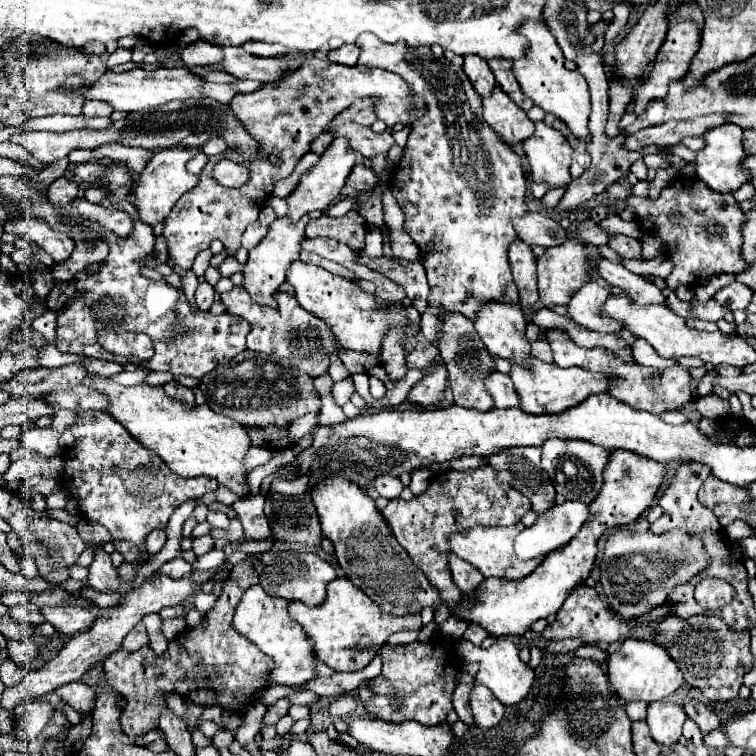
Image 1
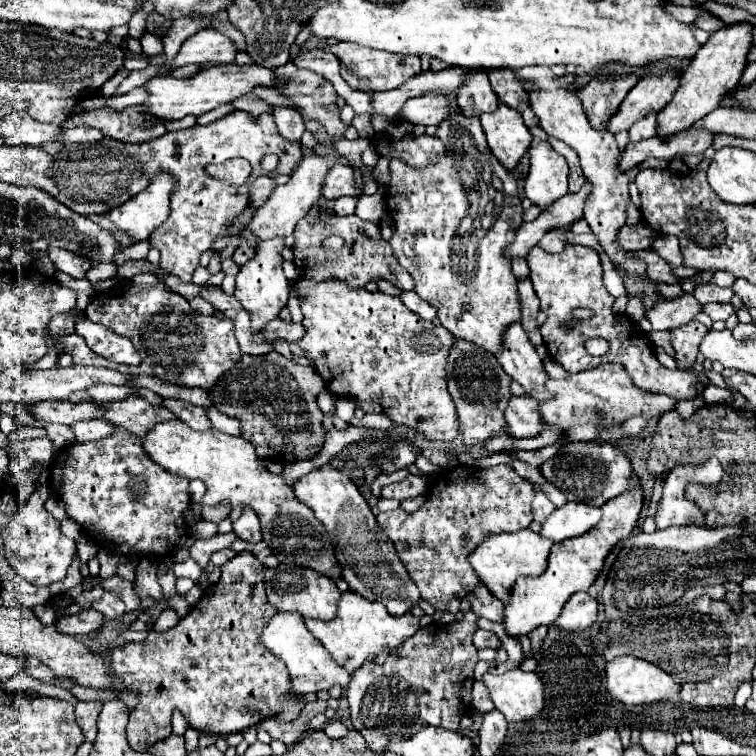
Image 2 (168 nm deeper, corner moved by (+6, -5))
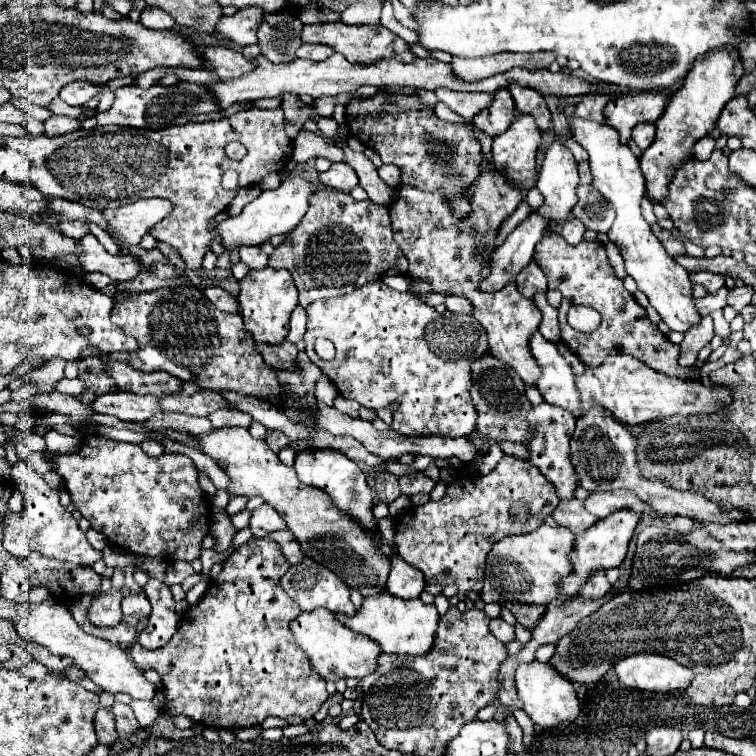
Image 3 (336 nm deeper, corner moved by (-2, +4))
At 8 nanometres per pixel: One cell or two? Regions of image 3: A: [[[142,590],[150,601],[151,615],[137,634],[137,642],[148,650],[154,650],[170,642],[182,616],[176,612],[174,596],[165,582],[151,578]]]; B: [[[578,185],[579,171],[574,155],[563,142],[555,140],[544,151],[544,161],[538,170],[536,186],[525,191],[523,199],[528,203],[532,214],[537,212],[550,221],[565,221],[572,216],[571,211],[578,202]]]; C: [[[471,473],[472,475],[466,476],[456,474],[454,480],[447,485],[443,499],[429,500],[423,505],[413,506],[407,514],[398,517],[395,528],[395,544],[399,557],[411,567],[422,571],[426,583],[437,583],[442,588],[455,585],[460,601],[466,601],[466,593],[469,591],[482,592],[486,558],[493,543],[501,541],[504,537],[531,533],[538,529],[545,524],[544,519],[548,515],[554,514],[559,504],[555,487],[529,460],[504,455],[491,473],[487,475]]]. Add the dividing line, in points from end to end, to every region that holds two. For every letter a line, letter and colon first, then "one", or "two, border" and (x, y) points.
A: one
B: two, border (536, 186), (543, 197), (543, 201), (537, 211)
C: one

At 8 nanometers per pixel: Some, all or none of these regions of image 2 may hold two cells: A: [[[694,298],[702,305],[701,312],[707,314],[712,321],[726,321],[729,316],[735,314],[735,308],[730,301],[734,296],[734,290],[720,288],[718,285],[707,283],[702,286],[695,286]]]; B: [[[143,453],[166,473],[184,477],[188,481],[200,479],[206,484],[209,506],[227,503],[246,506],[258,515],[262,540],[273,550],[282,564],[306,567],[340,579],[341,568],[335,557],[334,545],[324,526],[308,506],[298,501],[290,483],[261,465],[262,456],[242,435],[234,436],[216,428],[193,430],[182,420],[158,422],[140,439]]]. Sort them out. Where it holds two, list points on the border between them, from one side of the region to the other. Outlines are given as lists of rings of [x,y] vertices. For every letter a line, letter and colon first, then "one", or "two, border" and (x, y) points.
A: two, border (729, 303), (709, 302), (702, 305)
B: one

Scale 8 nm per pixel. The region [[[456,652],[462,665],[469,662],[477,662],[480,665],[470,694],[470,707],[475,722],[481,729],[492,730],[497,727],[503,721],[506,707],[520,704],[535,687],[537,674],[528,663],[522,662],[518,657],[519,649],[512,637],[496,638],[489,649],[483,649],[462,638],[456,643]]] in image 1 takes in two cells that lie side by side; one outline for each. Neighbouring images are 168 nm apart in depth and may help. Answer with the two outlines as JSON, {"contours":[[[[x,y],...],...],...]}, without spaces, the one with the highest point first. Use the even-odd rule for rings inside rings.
{"contours":[[[[512,637],[496,638],[494,645],[489,649],[483,649],[462,638],[461,641],[456,643],[456,652],[462,665],[469,662],[477,662],[480,665],[475,682],[490,689],[496,699],[501,701],[505,707],[520,704],[522,700],[528,698],[535,687],[537,674],[528,663],[522,662],[518,657],[519,649],[513,642]]],[[[475,682],[470,694],[470,707],[478,727],[492,730],[497,727],[505,716],[506,707],[492,694],[490,689]]]]}

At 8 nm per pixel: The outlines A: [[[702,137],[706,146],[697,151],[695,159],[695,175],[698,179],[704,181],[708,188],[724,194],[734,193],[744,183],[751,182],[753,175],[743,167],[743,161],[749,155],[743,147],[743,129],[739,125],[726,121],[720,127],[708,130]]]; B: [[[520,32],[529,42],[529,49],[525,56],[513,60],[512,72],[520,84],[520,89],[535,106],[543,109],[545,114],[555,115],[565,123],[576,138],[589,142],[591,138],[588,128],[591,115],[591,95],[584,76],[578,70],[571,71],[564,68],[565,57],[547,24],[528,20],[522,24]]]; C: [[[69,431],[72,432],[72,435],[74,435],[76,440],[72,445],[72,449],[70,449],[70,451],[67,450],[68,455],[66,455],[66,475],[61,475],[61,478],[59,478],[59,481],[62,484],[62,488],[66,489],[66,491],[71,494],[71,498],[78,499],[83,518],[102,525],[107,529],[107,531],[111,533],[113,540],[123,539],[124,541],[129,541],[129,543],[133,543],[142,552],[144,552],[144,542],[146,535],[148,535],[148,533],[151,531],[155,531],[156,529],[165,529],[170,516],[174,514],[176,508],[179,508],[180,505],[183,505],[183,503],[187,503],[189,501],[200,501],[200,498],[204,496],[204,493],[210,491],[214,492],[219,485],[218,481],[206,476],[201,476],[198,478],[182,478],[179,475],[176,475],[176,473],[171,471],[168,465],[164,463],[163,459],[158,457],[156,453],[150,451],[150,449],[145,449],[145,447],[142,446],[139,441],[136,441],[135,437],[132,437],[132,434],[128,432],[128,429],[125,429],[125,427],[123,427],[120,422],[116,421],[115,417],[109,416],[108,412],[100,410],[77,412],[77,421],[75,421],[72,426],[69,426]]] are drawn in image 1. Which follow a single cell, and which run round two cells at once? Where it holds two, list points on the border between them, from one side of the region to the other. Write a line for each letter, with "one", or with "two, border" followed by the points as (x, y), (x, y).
A: one
B: one
C: one

